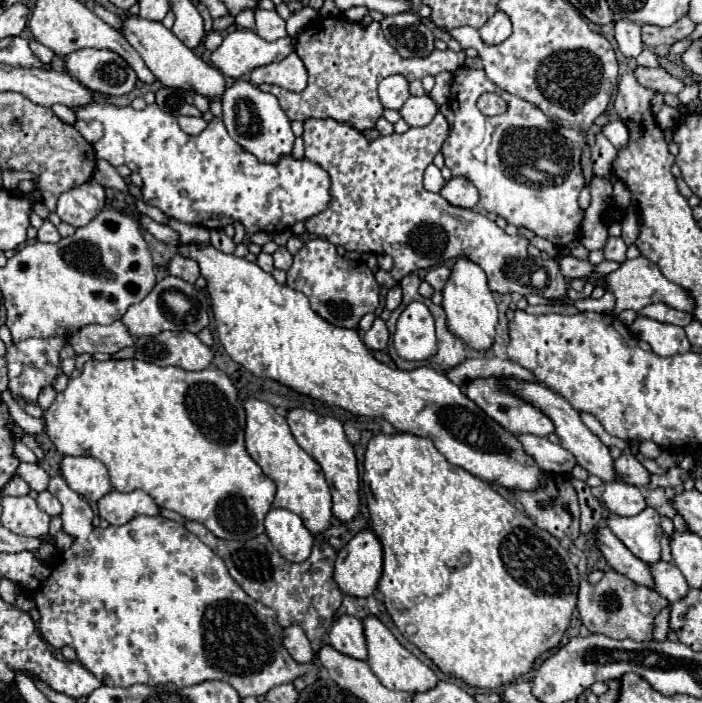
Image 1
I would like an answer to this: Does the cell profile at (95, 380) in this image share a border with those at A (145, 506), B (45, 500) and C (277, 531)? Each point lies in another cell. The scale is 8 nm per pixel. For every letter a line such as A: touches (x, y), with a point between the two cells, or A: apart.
A: touches (141, 491)
B: apart
C: touches (264, 519)

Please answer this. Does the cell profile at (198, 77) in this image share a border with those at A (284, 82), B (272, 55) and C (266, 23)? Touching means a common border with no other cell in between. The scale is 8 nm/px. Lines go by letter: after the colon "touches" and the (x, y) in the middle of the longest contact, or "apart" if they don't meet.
A: apart
B: touches (216, 68)
C: apart

